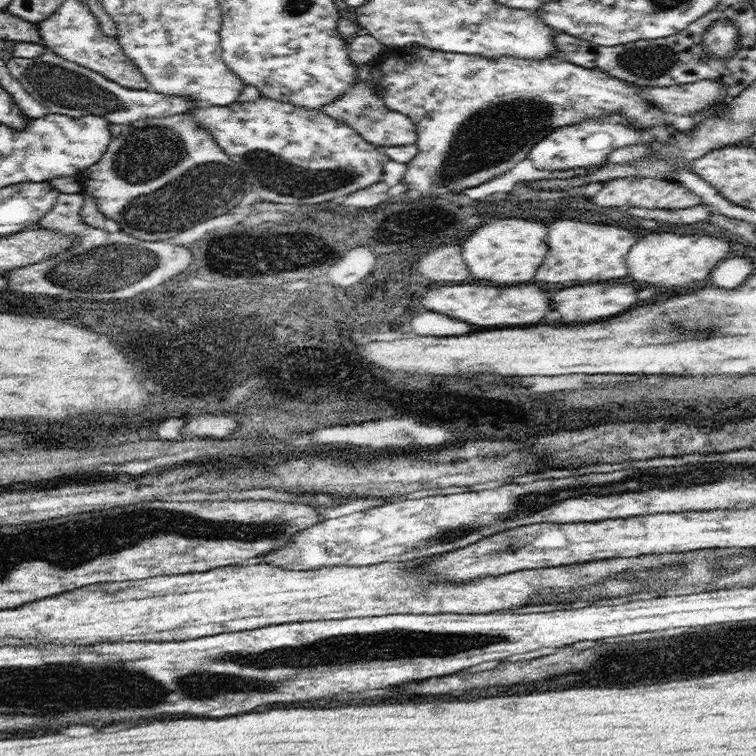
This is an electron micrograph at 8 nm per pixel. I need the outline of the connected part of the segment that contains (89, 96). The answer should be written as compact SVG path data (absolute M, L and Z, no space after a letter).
M52 51L42 53L36 58L13 57L6 62L10 74L23 84L23 87L46 107L48 113L58 113L71 117L100 115L109 123L123 125L140 119L166 117L190 111L195 100L184 96L166 96L160 92L146 89L126 88L113 80L80 66L70 60L64 60Z

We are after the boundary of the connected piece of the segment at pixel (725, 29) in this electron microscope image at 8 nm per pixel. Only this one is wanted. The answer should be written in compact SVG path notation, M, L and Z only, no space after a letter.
M716 20L715 24L710 26L710 30L704 34L702 45L706 51L719 60L731 58L736 53L738 47L738 28L732 20Z

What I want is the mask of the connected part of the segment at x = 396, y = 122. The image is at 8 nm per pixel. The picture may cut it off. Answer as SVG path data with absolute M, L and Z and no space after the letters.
M360 82L356 86L351 86L344 95L324 105L322 111L334 119L352 125L354 130L376 147L406 146L415 144L417 140L417 128L414 122L408 116L386 107L374 84Z

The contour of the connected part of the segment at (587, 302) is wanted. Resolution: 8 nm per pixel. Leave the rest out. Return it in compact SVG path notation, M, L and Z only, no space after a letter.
M590 284L590 286L576 286L558 290L550 298L552 310L558 314L562 324L580 324L580 322L596 322L608 316L616 316L618 312L630 308L634 304L636 288L632 284Z

